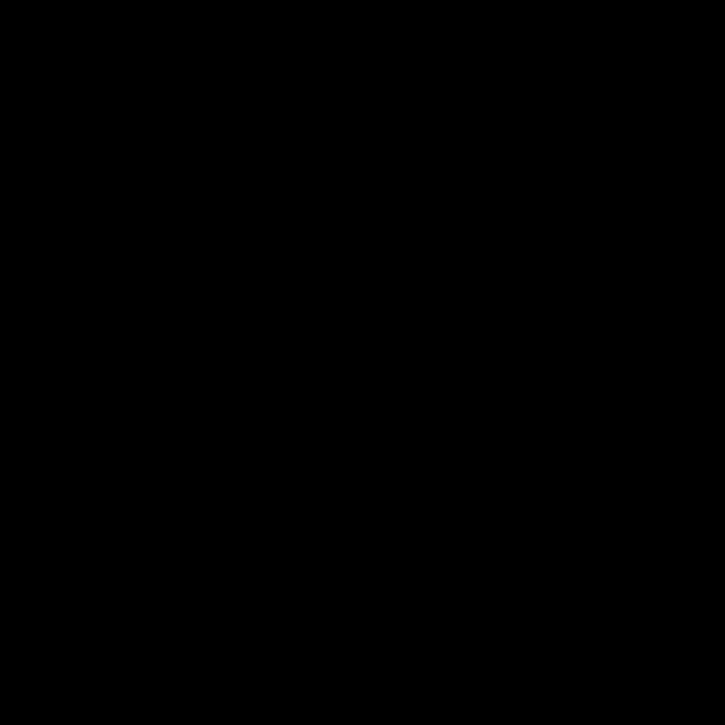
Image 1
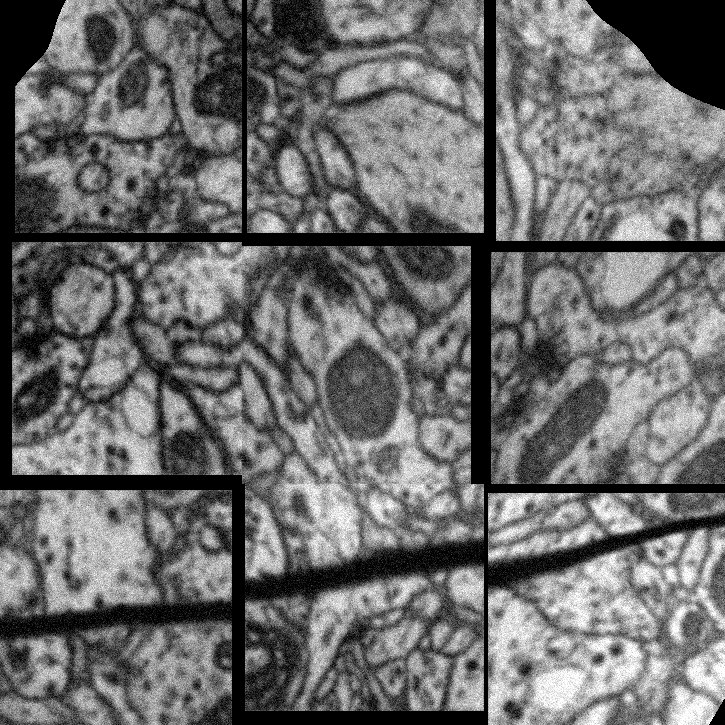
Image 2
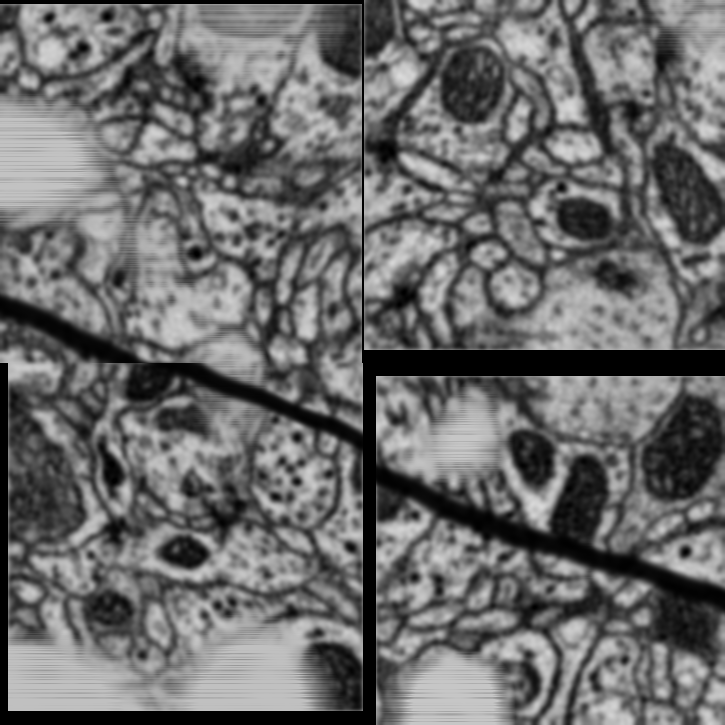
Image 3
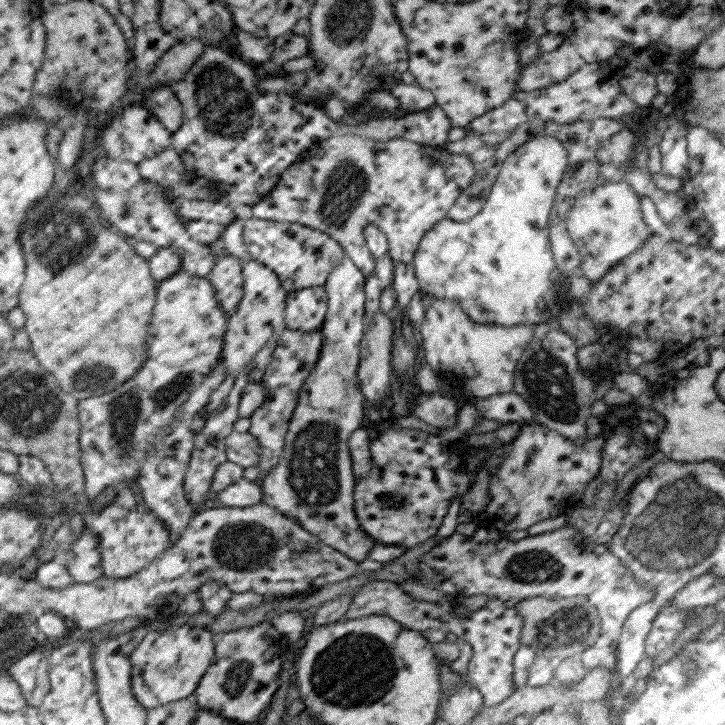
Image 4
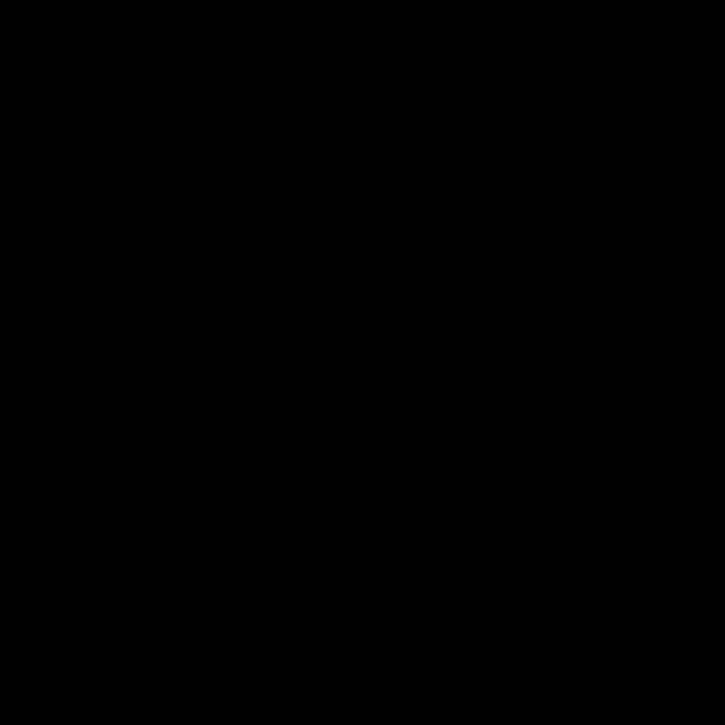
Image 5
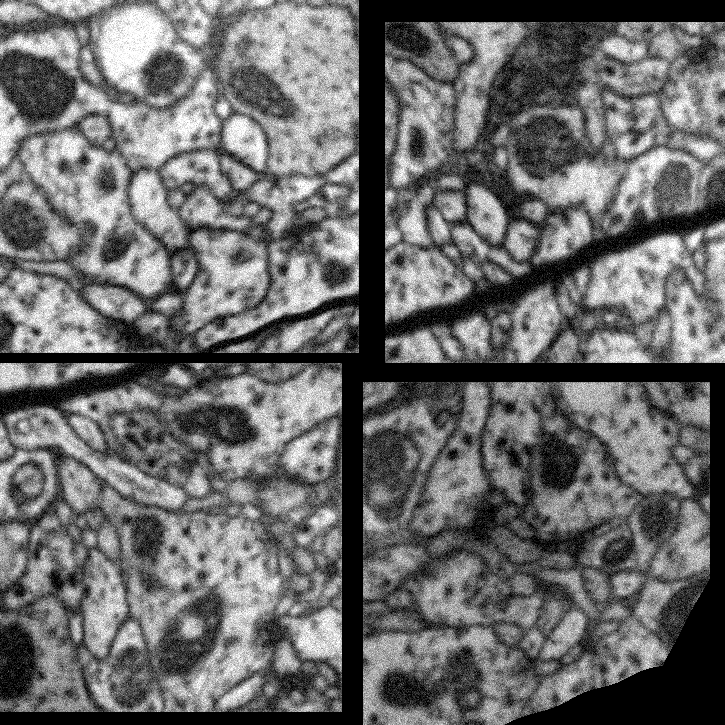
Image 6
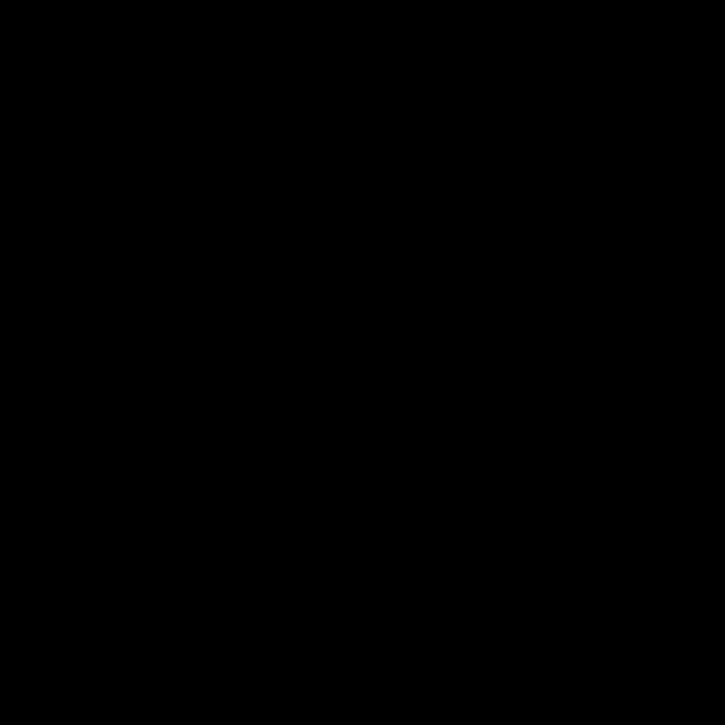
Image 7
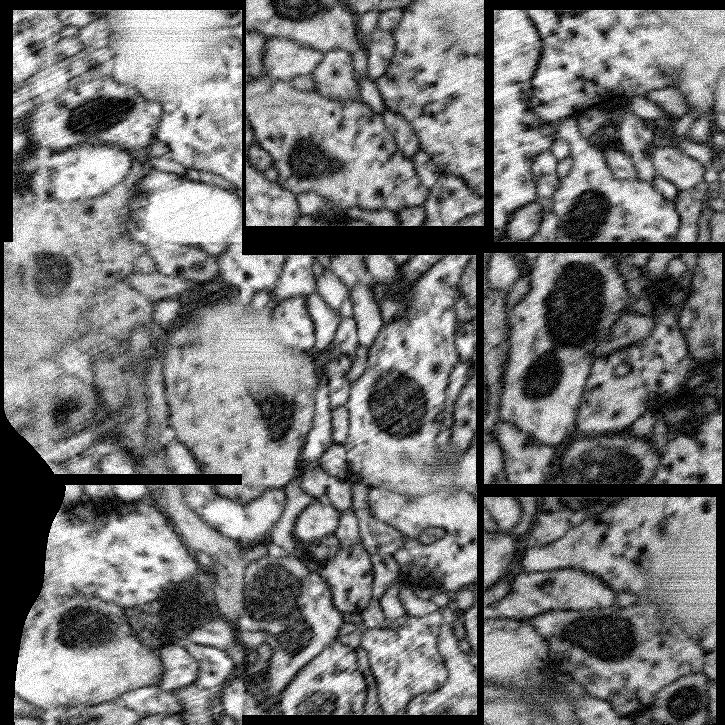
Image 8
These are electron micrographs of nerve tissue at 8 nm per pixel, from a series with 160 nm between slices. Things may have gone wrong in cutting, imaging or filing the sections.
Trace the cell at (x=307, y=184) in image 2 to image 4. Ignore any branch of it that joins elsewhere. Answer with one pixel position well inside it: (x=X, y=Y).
(x=244, y=493)

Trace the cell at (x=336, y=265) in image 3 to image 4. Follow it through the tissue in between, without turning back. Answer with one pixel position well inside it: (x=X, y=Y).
(x=312, y=488)

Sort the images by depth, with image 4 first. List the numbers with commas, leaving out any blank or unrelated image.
4, 3, 6, 8, 2

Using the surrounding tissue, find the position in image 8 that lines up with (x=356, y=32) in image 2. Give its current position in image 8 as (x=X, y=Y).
(x=171, y=544)

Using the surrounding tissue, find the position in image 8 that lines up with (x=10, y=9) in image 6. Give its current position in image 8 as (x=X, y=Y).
(x=158, y=109)

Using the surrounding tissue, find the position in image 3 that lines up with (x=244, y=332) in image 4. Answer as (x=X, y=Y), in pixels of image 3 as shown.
(x=438, y=342)

